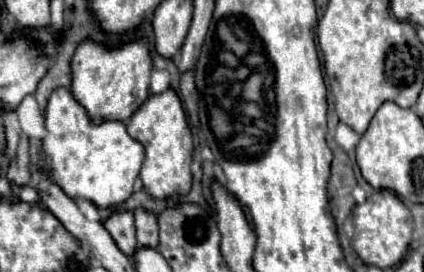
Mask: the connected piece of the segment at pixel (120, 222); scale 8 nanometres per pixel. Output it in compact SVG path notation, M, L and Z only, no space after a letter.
M115 212L109 216L105 222L107 232L113 236L115 244L123 254L133 254L137 250L137 240L135 240L135 224L133 224L133 214L131 212Z

